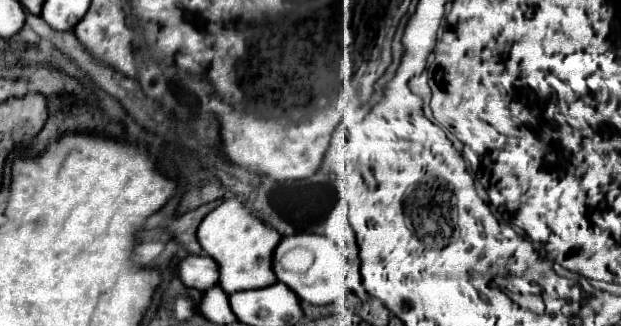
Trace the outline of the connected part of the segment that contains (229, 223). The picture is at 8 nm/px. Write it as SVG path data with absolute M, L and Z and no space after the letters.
M224 200L216 206L198 228L198 242L202 250L220 266L220 286L226 294L240 290L256 290L272 286L276 280L272 270L272 254L282 236L274 228L266 228L242 200Z

